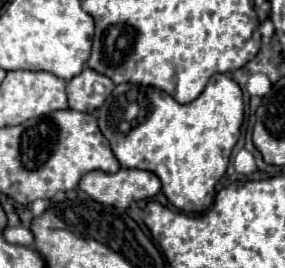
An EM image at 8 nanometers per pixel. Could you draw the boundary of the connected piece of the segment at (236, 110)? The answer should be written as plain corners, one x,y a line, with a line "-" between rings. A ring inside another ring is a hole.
224,73
212,75
200,97
184,105
156,87
122,83
106,97
96,119
122,167
156,173
174,207
200,213
214,203
216,183
226,173
230,153
240,137
244,99
238,83

